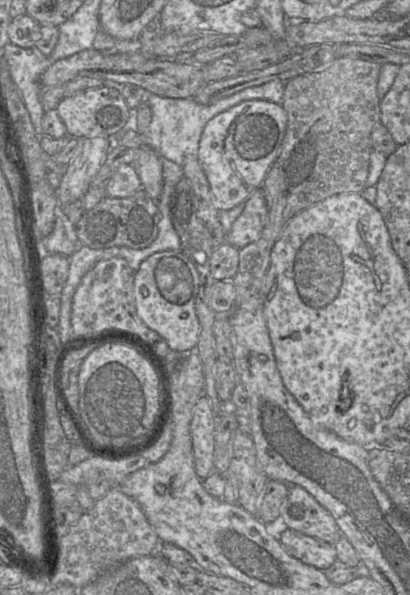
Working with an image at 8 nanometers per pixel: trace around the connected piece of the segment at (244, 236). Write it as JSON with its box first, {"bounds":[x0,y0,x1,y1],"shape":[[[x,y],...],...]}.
{"bounds":[225,188,267,248],"shape":[[[257,188],[246,200],[241,214],[225,234],[225,242],[243,248],[257,241],[262,233],[267,218],[267,204],[261,188]]]}

